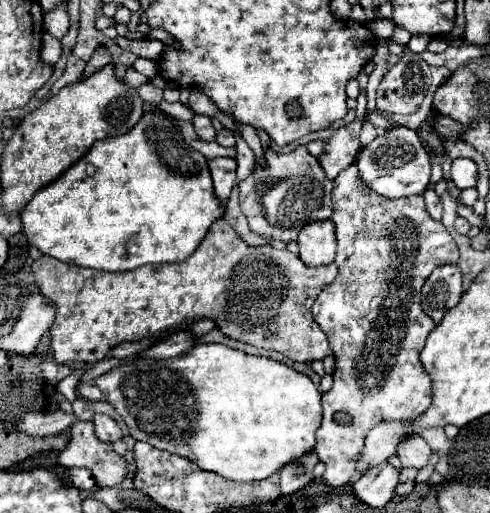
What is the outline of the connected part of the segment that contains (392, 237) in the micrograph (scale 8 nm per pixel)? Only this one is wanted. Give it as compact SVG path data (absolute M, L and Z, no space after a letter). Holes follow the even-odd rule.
M354 159L348 169L340 171L332 189L332 221L338 239L338 277L322 289L312 307L314 319L328 335L336 359L334 385L328 393L322 393L324 419L316 433L316 453L320 461L326 463L324 481L330 487L350 483L370 429L384 421L412 421L432 403L432 381L420 365L420 351L436 323L422 311L420 289L434 267L458 261L458 247L452 235L440 221L434 221L428 215L423 195L388 199L372 193L372 189L360 181L356 161L358 159ZM338 413L348 415L352 423L340 423L340 419L336 419Z

